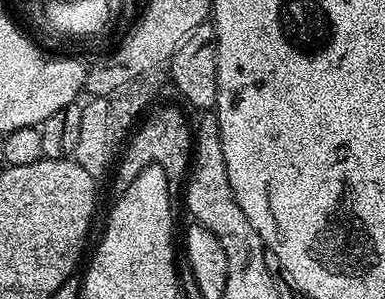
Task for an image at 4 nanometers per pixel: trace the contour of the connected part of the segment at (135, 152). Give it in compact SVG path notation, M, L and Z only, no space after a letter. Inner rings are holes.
M154 108L136 126L135 132L130 136L119 160L116 162L115 177L117 173L118 190L123 191L127 188L137 178L139 171L143 171L149 165L163 167L163 171L169 176L170 182L173 183L177 183L180 177L182 180L191 168L193 156L191 121L188 121L177 109L156 109Z

